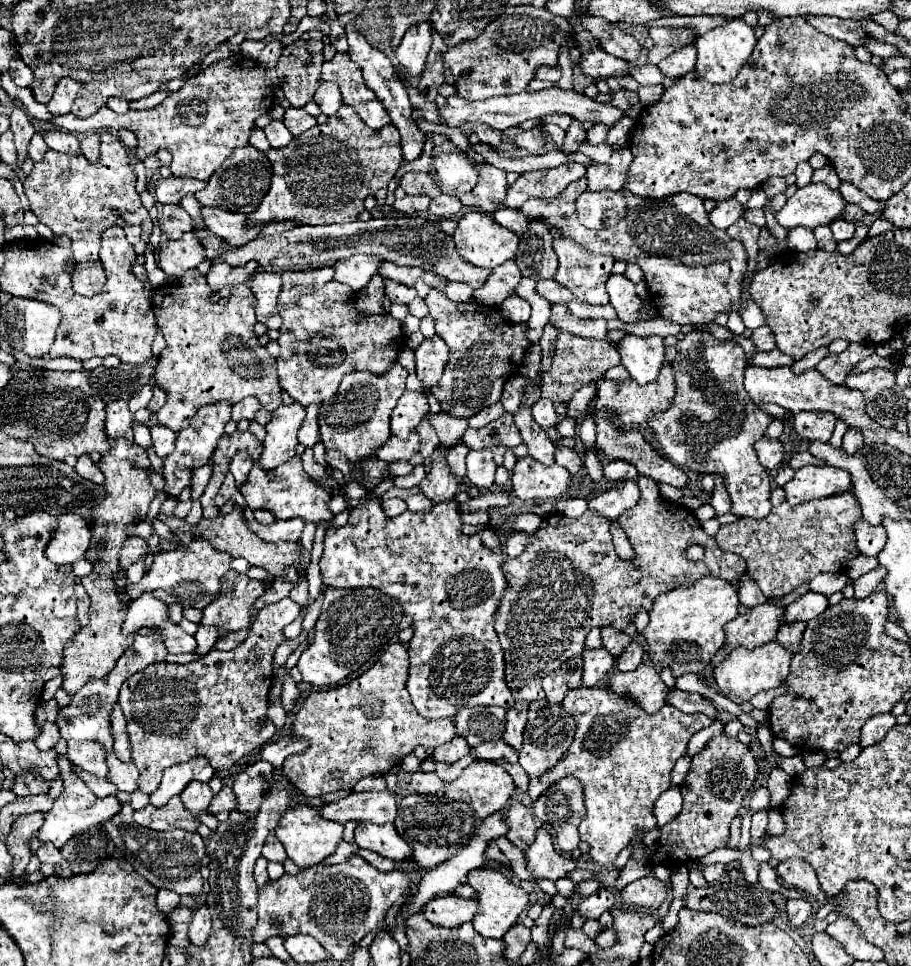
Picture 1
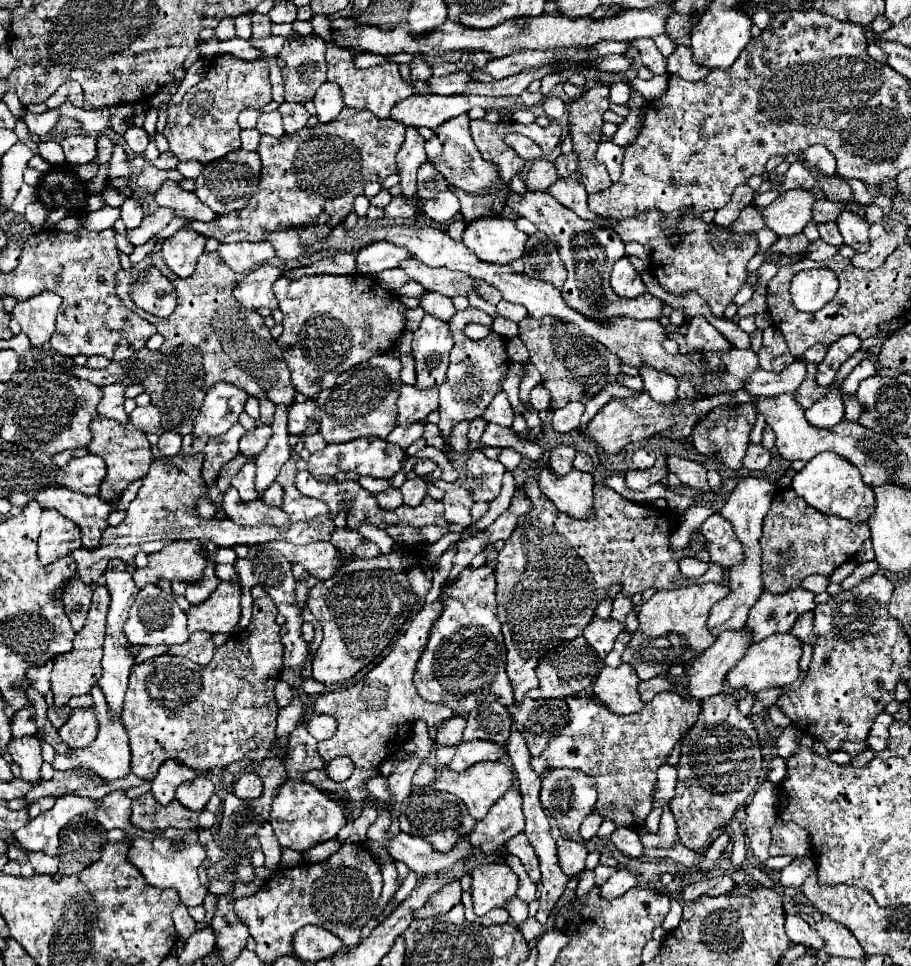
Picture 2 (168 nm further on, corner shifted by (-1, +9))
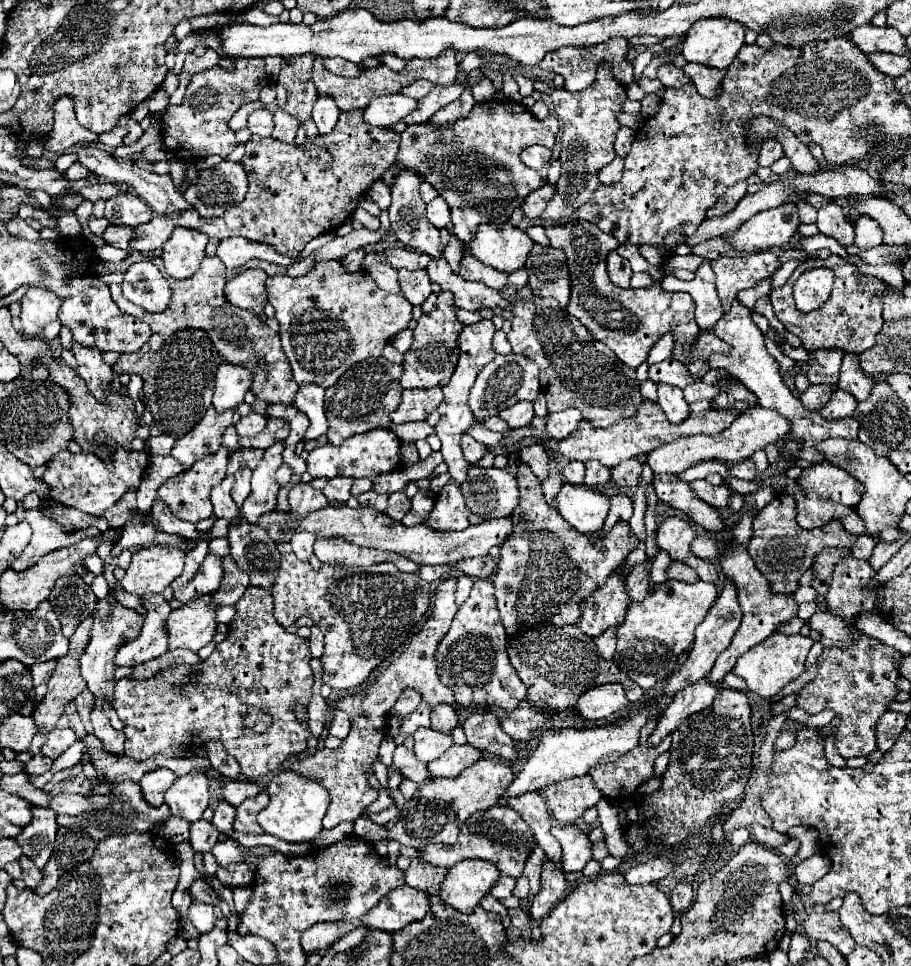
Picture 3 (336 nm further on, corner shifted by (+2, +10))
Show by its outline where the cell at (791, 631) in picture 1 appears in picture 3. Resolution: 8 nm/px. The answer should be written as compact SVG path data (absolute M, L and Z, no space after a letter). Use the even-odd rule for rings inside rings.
M817 611L809 621L807 621L811 631L817 631L821 635L821 643L823 647L849 647L855 639L857 633L847 627L845 621L841 621L839 617L833 617L827 611Z

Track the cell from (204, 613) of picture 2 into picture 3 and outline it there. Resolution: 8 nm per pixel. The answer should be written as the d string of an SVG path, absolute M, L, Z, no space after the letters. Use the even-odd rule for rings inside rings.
M203 595L171 611L171 615L167 617L169 649L185 647L191 651L199 651L215 637L219 623L215 621L217 607L211 603L213 595Z

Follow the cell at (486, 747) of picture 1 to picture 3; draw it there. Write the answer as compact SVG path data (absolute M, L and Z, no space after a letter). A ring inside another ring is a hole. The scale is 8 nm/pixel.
M451 745L437 761L427 765L431 777L457 777L463 769L479 761L483 755L479 749L471 745Z

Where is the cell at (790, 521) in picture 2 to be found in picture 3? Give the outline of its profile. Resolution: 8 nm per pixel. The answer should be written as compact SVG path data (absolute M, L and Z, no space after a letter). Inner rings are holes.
M777 493L771 503L767 503L753 521L753 539L749 545L749 555L755 561L757 569L767 577L775 593L793 593L799 587L799 577L815 561L815 555L829 547L847 547L851 549L857 541L855 533L849 533L841 519L831 519L823 527L803 529L797 521L797 501L793 495Z

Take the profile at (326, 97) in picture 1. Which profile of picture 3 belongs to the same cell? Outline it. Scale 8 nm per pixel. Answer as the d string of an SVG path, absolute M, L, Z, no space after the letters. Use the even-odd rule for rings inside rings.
M319 95L319 97L317 97L311 117L313 117L313 121L315 121L315 125L317 125L317 129L319 129L321 135L333 131L339 113L341 113L341 111L339 111L339 107L335 105L333 97L329 97L329 95Z

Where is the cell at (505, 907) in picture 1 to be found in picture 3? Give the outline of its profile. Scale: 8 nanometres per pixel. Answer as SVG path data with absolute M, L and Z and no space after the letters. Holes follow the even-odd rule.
M461 861L453 865L441 885L441 901L453 905L461 913L473 913L481 899L499 879L499 869L489 861Z

